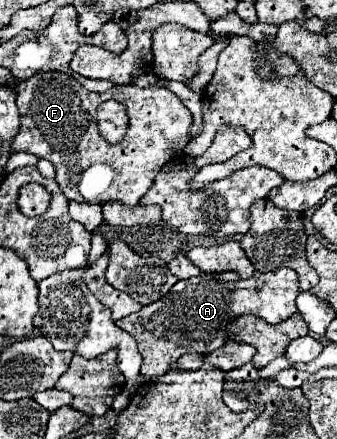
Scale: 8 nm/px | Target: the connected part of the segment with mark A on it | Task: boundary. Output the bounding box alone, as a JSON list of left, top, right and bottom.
[117,268,299,380]

